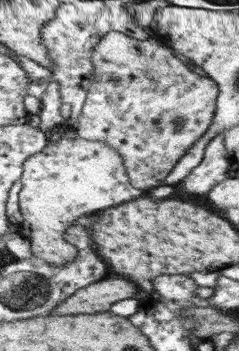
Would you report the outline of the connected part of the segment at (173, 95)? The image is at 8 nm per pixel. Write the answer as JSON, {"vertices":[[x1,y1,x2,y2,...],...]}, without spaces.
{"vertices":[[110,31,91,53,91,80,75,136,103,142,122,158,130,185,147,192,162,185,173,165,193,146,211,122,217,85,189,70,152,35,139,41]]}

